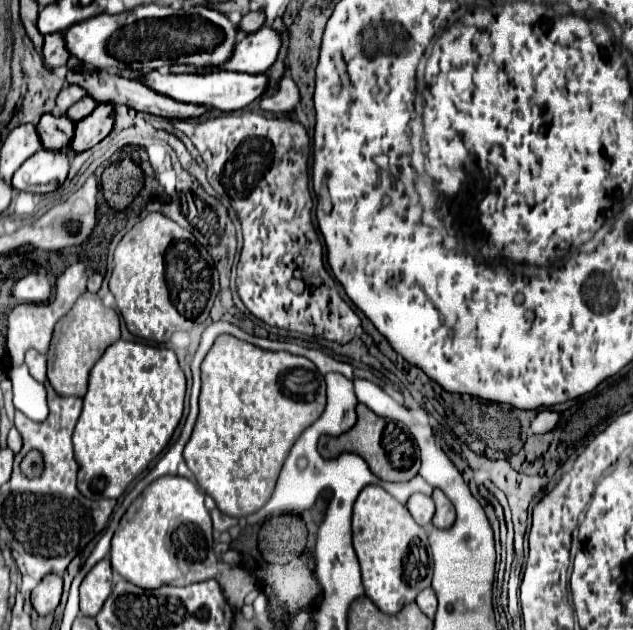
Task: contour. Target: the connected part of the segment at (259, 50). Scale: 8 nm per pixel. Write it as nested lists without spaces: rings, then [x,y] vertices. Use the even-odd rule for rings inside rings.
[[[262,26],[258,32],[252,32],[238,42],[238,52],[234,52],[234,60],[226,64],[226,70],[264,74],[276,62],[280,46],[282,46],[280,32],[270,26]]]

